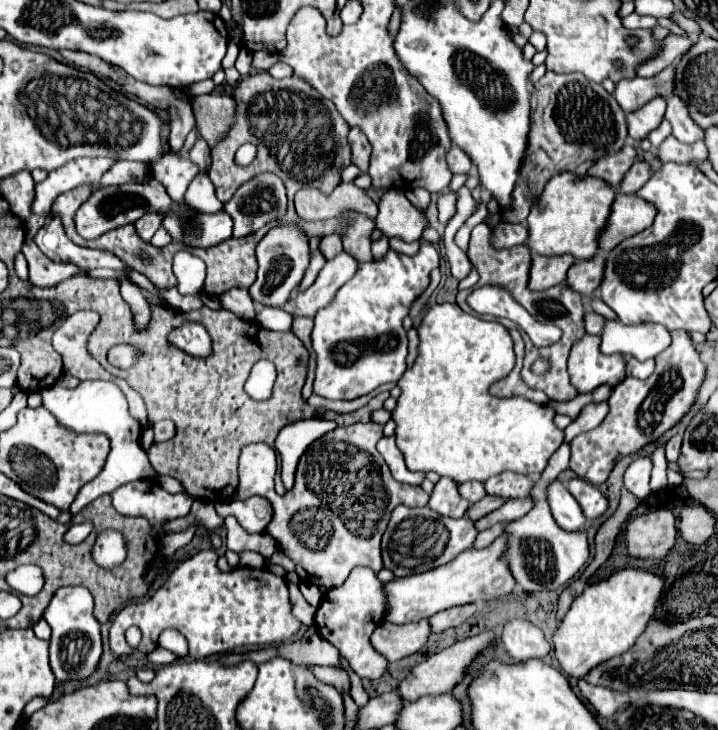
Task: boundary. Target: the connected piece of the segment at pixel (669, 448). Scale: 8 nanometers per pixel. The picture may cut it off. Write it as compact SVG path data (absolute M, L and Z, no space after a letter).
M674 435L668 443L666 443L666 459L668 461L676 461L680 455L680 445L682 445L682 435Z

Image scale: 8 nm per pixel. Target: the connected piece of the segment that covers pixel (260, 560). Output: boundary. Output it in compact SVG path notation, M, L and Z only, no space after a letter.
M244 551L240 553L240 567L264 567L266 559L260 553L252 553L252 551Z

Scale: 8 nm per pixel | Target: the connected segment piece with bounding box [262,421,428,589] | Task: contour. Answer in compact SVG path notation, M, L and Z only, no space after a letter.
M374 421L336 427L304 451L296 467L294 487L284 497L276 495L274 481L262 485L270 487L268 499L274 509L266 531L296 563L296 573L303 583L318 577L324 587L332 589L342 585L350 571L358 565L380 571L380 537L386 531L394 507L428 505L428 493L422 487L404 485L392 477L384 457L376 449L380 437L382 425Z

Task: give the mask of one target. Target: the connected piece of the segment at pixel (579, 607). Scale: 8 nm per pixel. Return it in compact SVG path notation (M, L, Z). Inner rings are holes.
M632 567L614 573L606 581L586 587L584 593L574 599L572 607L552 635L554 655L562 671L574 679L582 679L596 665L628 651L652 619L662 587L662 577Z

